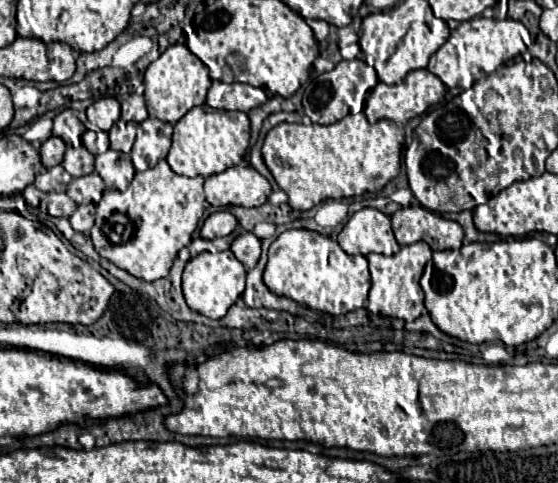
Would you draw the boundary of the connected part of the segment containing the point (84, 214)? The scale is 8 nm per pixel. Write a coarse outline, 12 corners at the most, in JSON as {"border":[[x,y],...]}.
{"border":[[79,206],[69,218],[73,230],[87,232],[95,216],[91,206]]}

